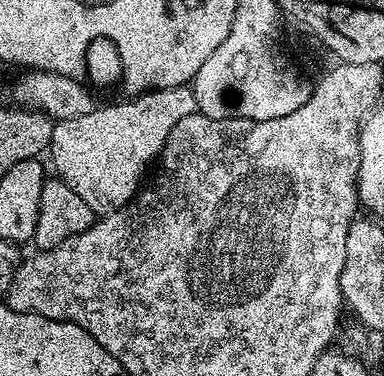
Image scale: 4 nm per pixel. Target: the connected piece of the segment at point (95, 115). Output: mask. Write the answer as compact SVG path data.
M189 86L150 90L148 94L117 101L121 102L114 106L98 105L97 109L87 112L87 116L75 116L71 120L57 122L47 151L48 157L53 157L53 166L57 169L54 170L56 177L63 179L75 192L79 192L79 196L86 201L87 208L91 208L97 216L123 210L134 201L149 161L152 158L154 161L160 155L171 128L175 128L175 124L179 124L183 116L198 113L197 101Z

